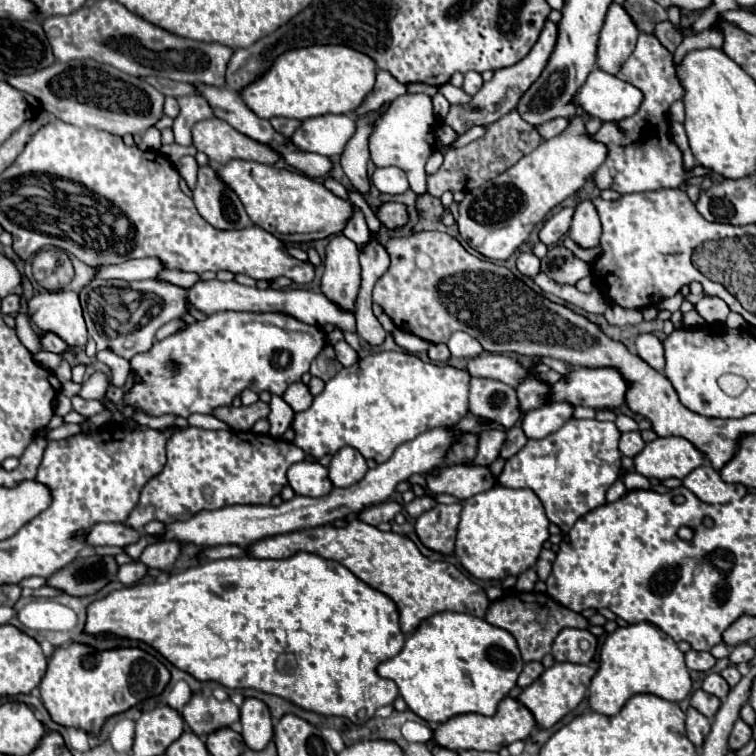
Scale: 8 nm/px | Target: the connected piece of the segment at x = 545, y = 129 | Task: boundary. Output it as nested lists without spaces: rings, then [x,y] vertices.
[[[557,117],[557,119],[551,119],[551,121],[547,121],[547,123],[543,123],[543,125],[539,125],[537,129],[539,129],[539,133],[543,135],[543,139],[551,139],[551,137],[555,137],[555,135],[559,135],[565,127],[567,127],[567,119],[563,119],[563,117]]]

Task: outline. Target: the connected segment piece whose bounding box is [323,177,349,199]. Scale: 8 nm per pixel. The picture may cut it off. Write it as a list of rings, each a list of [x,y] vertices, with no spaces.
[[[327,177],[323,183],[325,183],[325,187],[327,187],[331,193],[335,193],[337,197],[341,197],[341,199],[349,199],[347,189],[345,189],[341,183],[337,183],[333,177]]]

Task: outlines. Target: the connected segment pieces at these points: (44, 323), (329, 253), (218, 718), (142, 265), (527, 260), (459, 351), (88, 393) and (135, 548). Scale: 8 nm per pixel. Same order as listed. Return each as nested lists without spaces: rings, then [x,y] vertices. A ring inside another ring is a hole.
[[[43,291],[27,299],[33,325],[41,333],[55,333],[69,347],[85,347],[87,329],[75,291]]]
[[[345,235],[331,237],[325,249],[325,273],[321,279],[321,291],[333,303],[347,311],[353,311],[361,281],[361,267],[357,263],[357,255],[357,245]]]
[[[193,693],[189,703],[183,707],[181,715],[195,735],[205,737],[219,727],[229,727],[229,725],[237,723],[239,707],[235,703],[231,703],[229,699],[217,701],[211,695],[207,697],[203,693]]]
[[[135,259],[135,261],[125,261],[121,265],[107,265],[99,267],[95,277],[101,279],[123,279],[123,281],[143,281],[143,279],[153,279],[163,271],[165,265],[161,259]]]
[[[521,253],[517,257],[517,269],[527,277],[535,277],[539,273],[539,259],[533,253]]]
[[[455,331],[449,339],[449,351],[453,357],[479,357],[485,353],[485,349],[481,347],[481,343],[477,343],[477,339],[473,339],[469,333],[463,331]]]
[[[97,371],[87,381],[83,381],[83,389],[81,389],[79,397],[83,397],[83,399],[99,399],[101,401],[105,397],[109,385],[111,383],[109,383],[107,375],[101,373],[101,371]]]
[[[143,535],[143,539],[139,539],[135,545],[129,545],[129,547],[125,547],[125,551],[127,551],[127,555],[131,555],[133,559],[139,559],[141,551],[143,551],[143,549],[145,549],[149,543],[155,543],[155,539],[153,539],[151,535]]]

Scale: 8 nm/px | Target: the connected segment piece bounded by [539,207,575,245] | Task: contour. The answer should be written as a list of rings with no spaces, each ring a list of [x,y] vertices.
[[[563,207],[559,213],[555,213],[547,223],[545,227],[539,231],[539,239],[545,243],[545,245],[555,245],[557,241],[561,241],[567,231],[569,231],[569,225],[571,225],[571,219],[573,219],[573,207]]]

